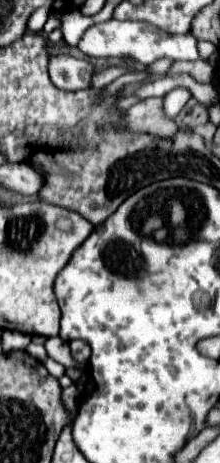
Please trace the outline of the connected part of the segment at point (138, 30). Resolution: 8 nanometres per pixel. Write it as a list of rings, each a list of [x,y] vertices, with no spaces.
[[[111,19],[107,23],[93,25],[79,41],[79,49],[87,57],[127,57],[141,65],[151,65],[164,57],[173,61],[199,61],[201,59],[199,49],[197,49],[197,37],[191,31],[185,35],[171,35],[171,33],[163,33],[151,27],[151,23],[145,23],[145,21]]]

